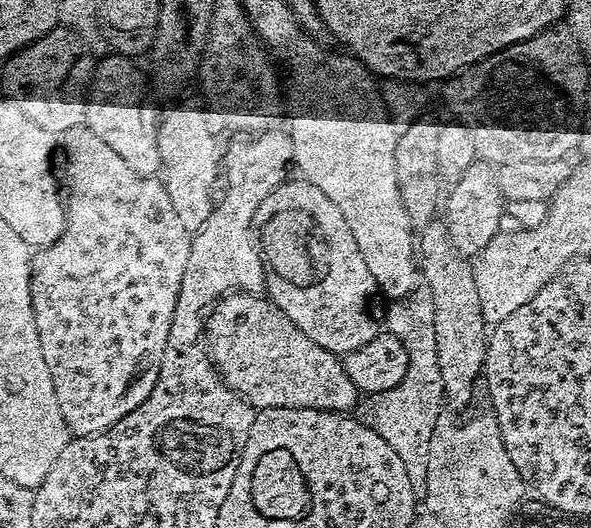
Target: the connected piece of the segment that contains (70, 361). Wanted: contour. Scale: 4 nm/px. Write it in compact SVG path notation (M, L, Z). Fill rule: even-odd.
M88 127L79 128L70 139L70 146L66 149L66 161L70 164L70 181L74 184L74 202L71 200L68 205L67 229L56 243L33 254L30 290L36 331L40 335L44 363L48 363L48 375L52 375L52 387L56 391L60 415L64 415L64 423L73 436L95 437L105 429L111 429L117 421L124 419L124 415L134 413L136 407L140 407L140 403L148 399L152 387L158 381L164 351L168 347L168 331L172 331L176 299L184 283L184 270L188 264L188 255L192 255L194 237L191 226L176 207L169 188L158 177L136 175L136 171L132 171L132 167L128 167L128 163L124 163L124 159L120 159L120 155L116 155L116 151L108 147L108 143L104 143L104 139L100 139L100 135L96 135Z

